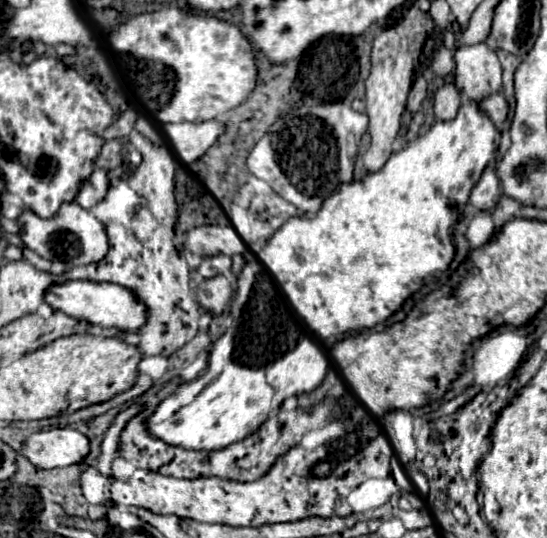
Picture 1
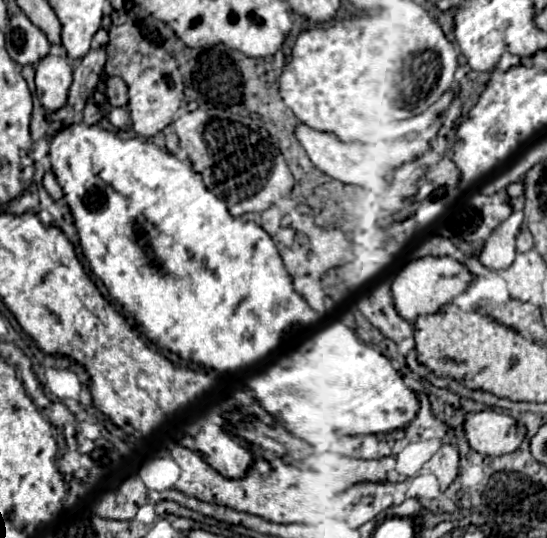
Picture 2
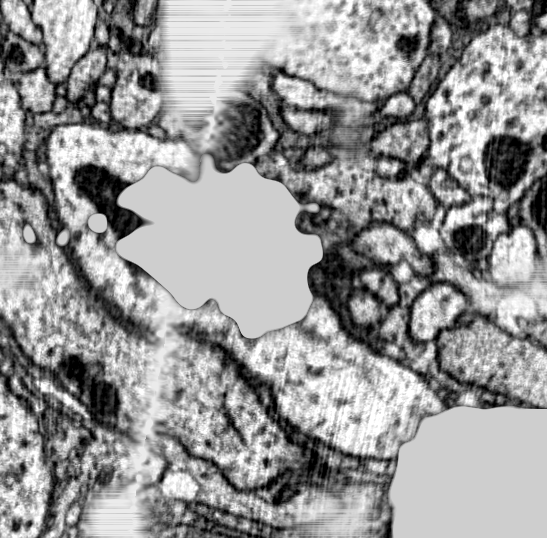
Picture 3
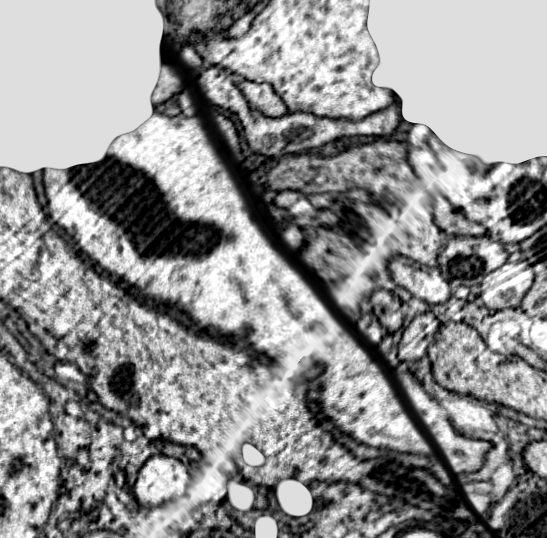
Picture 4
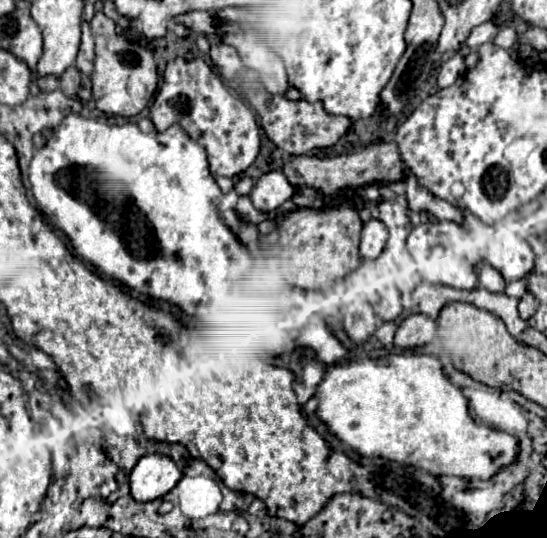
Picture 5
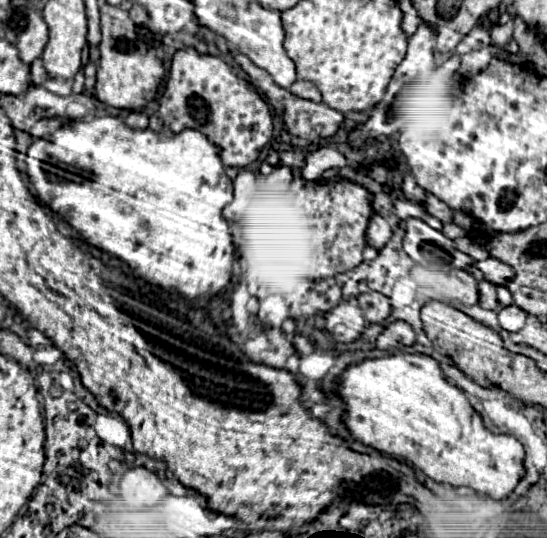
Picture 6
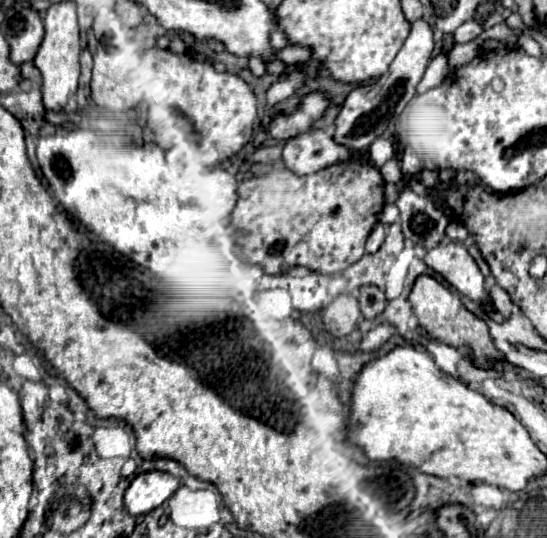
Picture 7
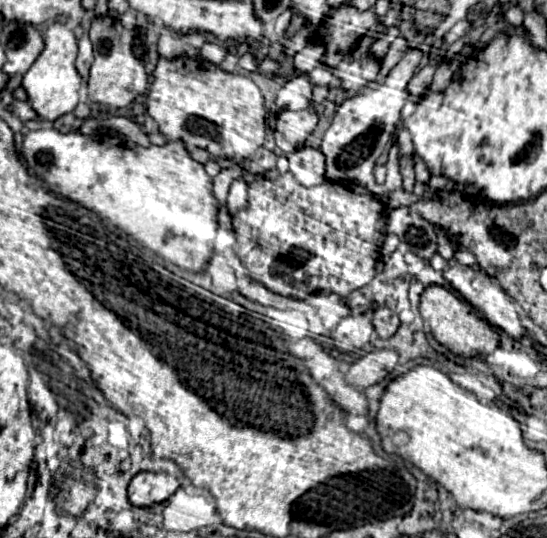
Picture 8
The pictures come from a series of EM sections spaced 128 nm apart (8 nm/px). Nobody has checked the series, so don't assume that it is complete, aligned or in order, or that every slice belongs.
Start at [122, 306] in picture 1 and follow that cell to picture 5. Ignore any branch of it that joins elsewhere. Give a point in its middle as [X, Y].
[417, 331]

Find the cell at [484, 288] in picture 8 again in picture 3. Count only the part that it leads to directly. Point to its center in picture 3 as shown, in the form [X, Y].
[385, 244]

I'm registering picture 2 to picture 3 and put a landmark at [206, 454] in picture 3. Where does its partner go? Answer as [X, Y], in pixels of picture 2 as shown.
[187, 442]

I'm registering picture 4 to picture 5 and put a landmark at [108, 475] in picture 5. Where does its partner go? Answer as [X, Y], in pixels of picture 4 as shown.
[116, 481]

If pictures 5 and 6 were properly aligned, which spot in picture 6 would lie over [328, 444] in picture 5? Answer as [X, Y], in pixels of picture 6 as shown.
[324, 436]

